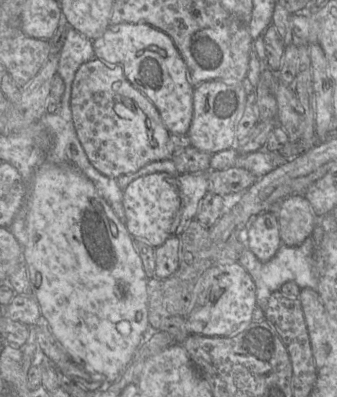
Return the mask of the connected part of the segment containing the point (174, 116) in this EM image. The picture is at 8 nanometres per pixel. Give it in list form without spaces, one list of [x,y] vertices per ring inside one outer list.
[[[120,23],[110,25],[97,39],[92,40],[95,58],[104,63],[119,65],[126,79],[134,88],[145,95],[156,107],[166,129],[171,134],[186,135],[193,117],[193,93],[187,66],[175,47],[172,39],[163,31],[147,23]]]

